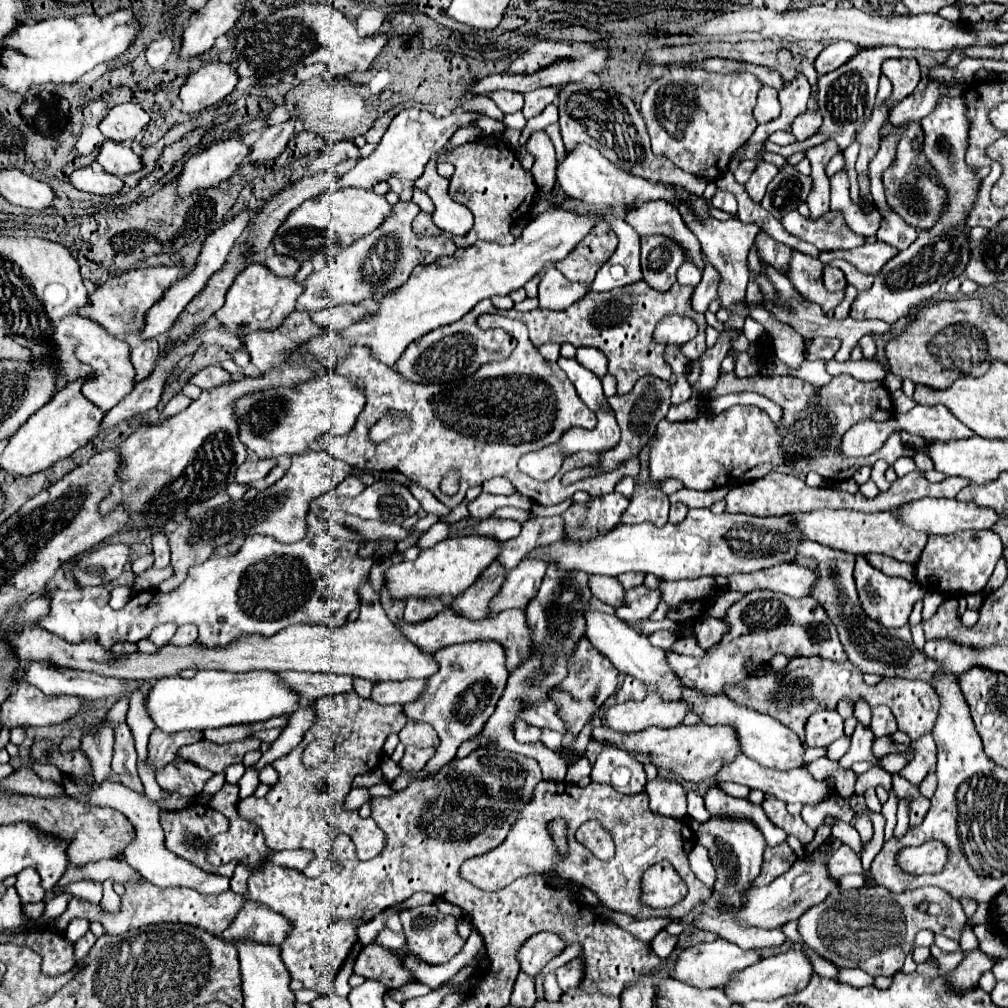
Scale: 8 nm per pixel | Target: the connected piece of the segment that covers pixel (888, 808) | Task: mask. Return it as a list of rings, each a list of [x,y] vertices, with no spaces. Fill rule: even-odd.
[[[892,789],[888,793],[888,800],[882,806],[881,813],[883,814],[886,824],[885,824],[885,842],[889,841],[894,833],[894,828],[897,822],[897,807],[898,807],[898,798],[894,794],[894,790]]]

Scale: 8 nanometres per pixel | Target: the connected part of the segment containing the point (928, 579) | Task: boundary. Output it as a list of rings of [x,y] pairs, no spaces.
[[[992,530],[984,532],[954,532],[948,536],[928,536],[928,544],[916,564],[916,582],[926,592],[982,592],[990,580],[996,562],[1002,558],[1000,538]]]

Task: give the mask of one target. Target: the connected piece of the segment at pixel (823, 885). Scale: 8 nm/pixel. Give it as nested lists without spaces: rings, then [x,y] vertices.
[[[814,852],[812,860],[796,862],[784,876],[776,878],[770,886],[752,888],[748,892],[748,902],[736,912],[736,920],[742,926],[756,926],[756,928],[780,928],[788,920],[800,918],[812,904],[820,904],[824,896],[828,896],[836,886],[836,882],[828,876],[826,870],[826,852]]]

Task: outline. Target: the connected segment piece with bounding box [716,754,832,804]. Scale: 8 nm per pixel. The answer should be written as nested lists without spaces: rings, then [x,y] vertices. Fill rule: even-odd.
[[[744,754],[736,756],[732,762],[724,762],[716,774],[716,782],[736,782],[736,784],[744,784],[748,788],[758,788],[762,792],[774,794],[776,798],[784,800],[784,802],[800,802],[800,804],[818,804],[822,802],[826,796],[832,794],[832,790],[828,788],[826,782],[818,782],[814,780],[804,768],[794,768],[794,770],[774,770],[774,768],[764,768],[760,764],[756,764],[754,760],[748,760]]]

